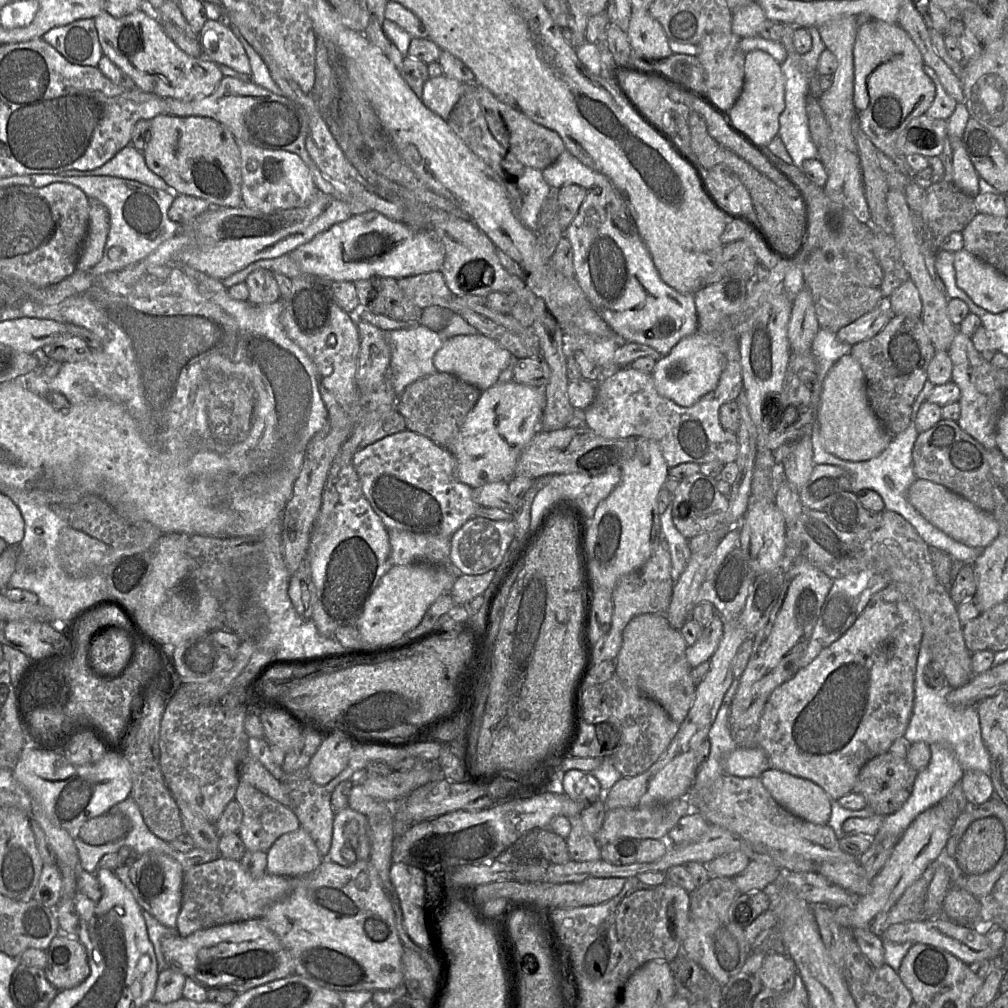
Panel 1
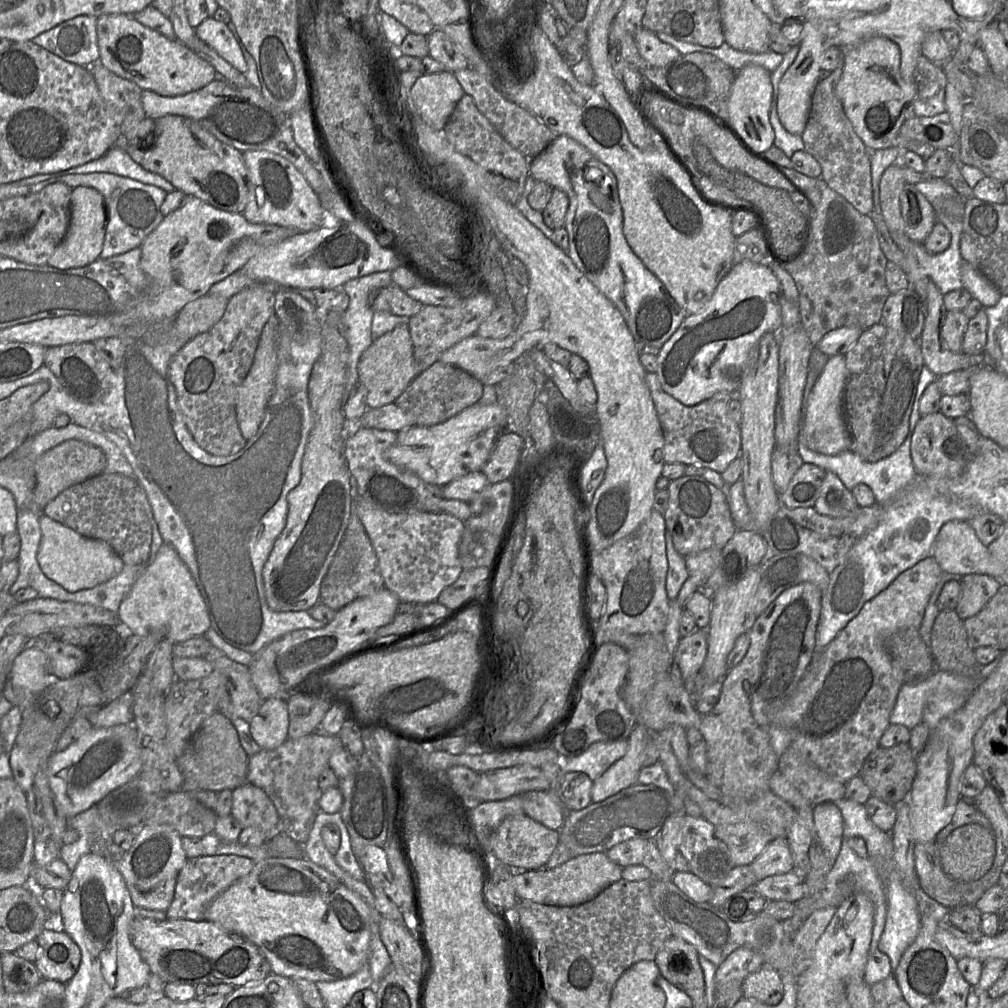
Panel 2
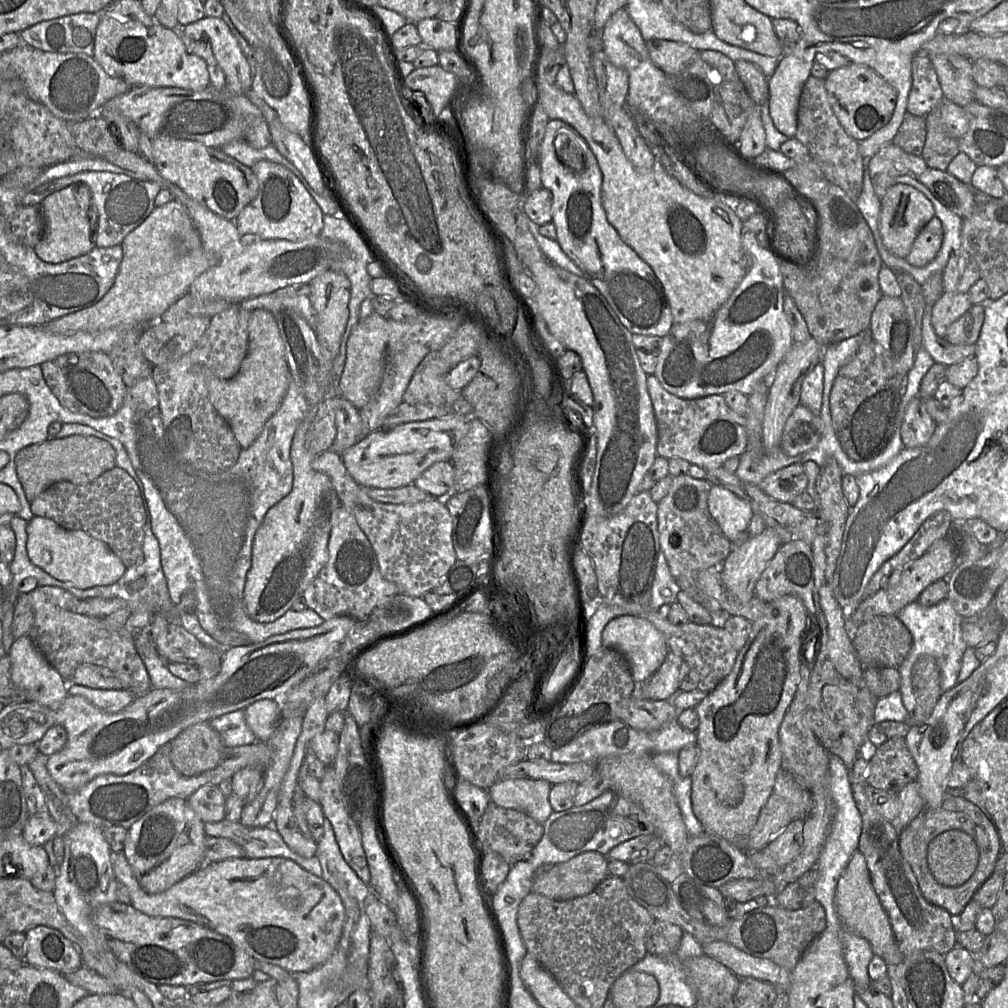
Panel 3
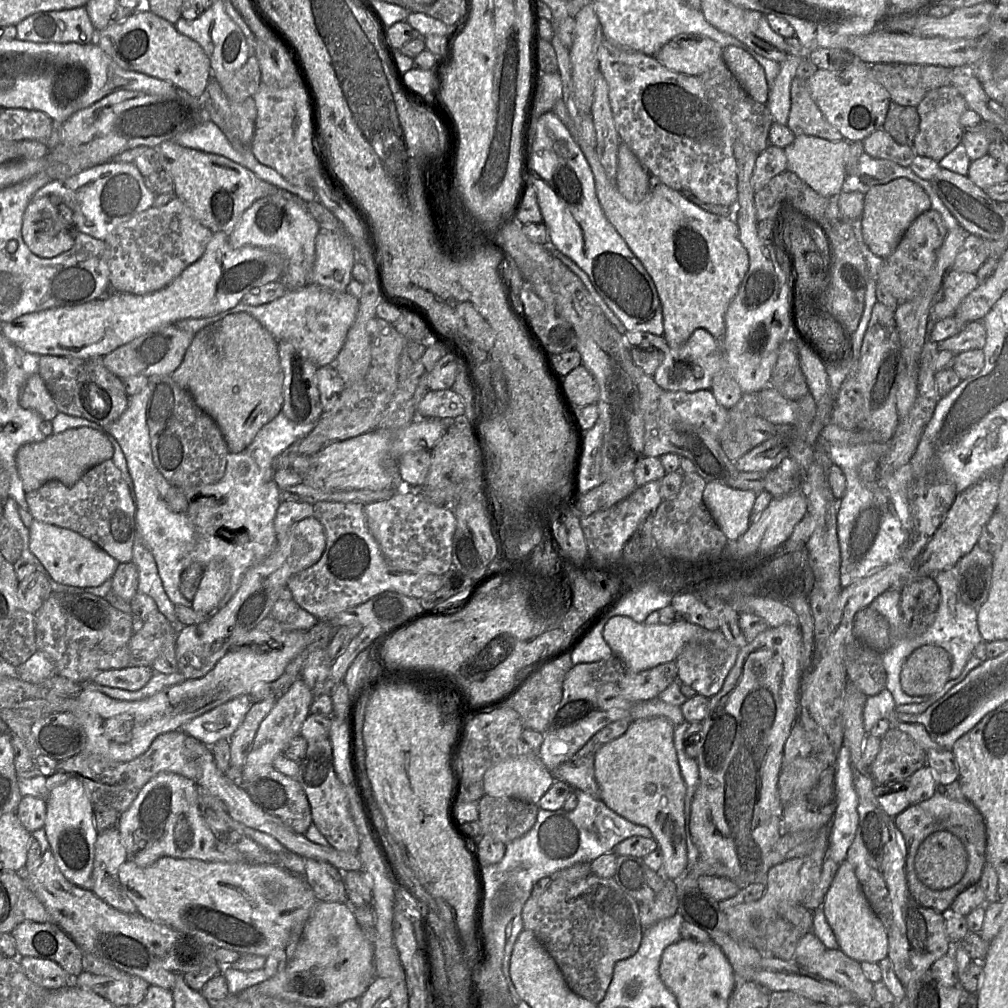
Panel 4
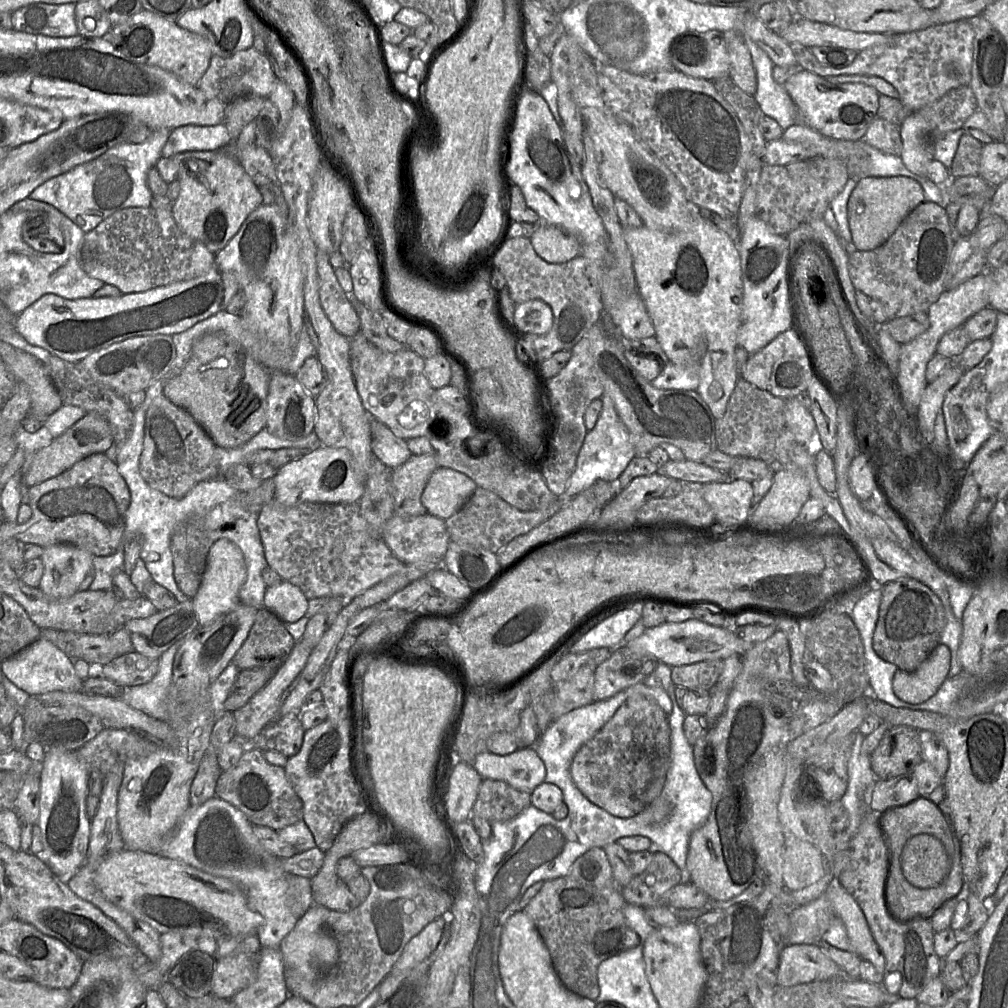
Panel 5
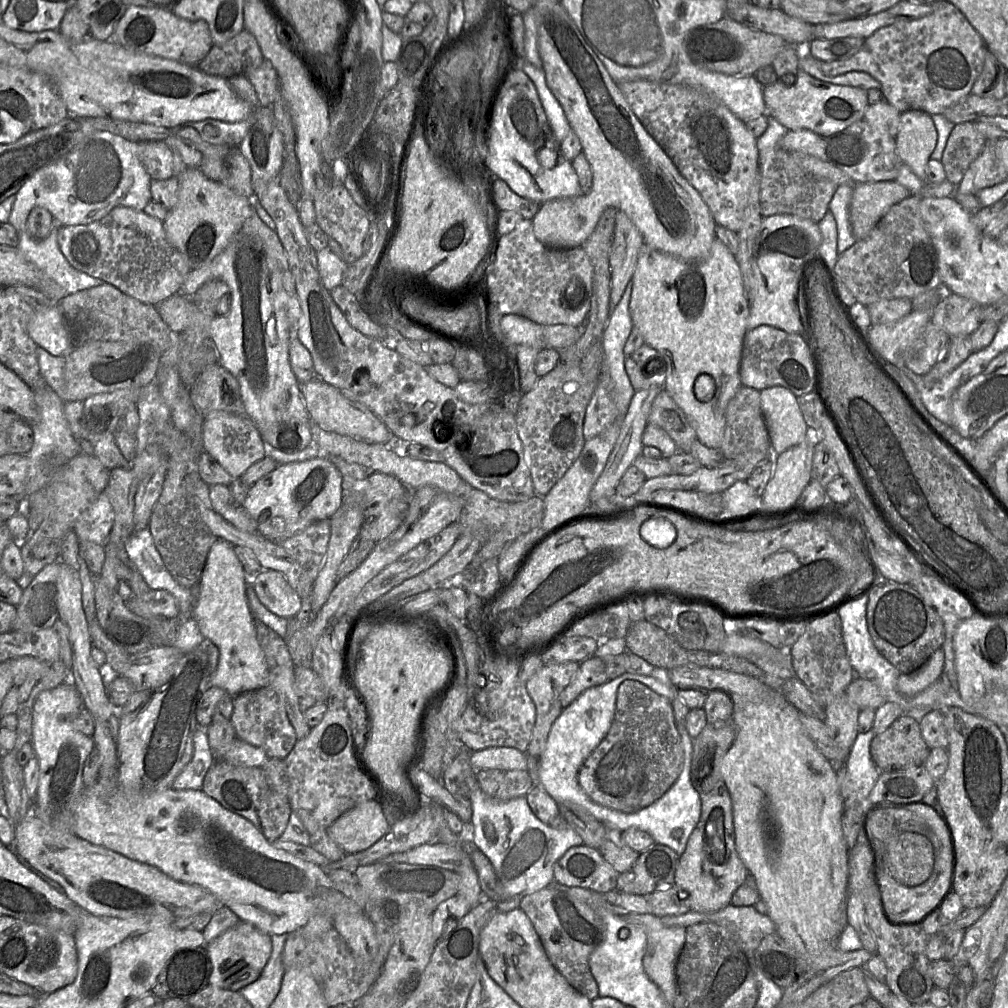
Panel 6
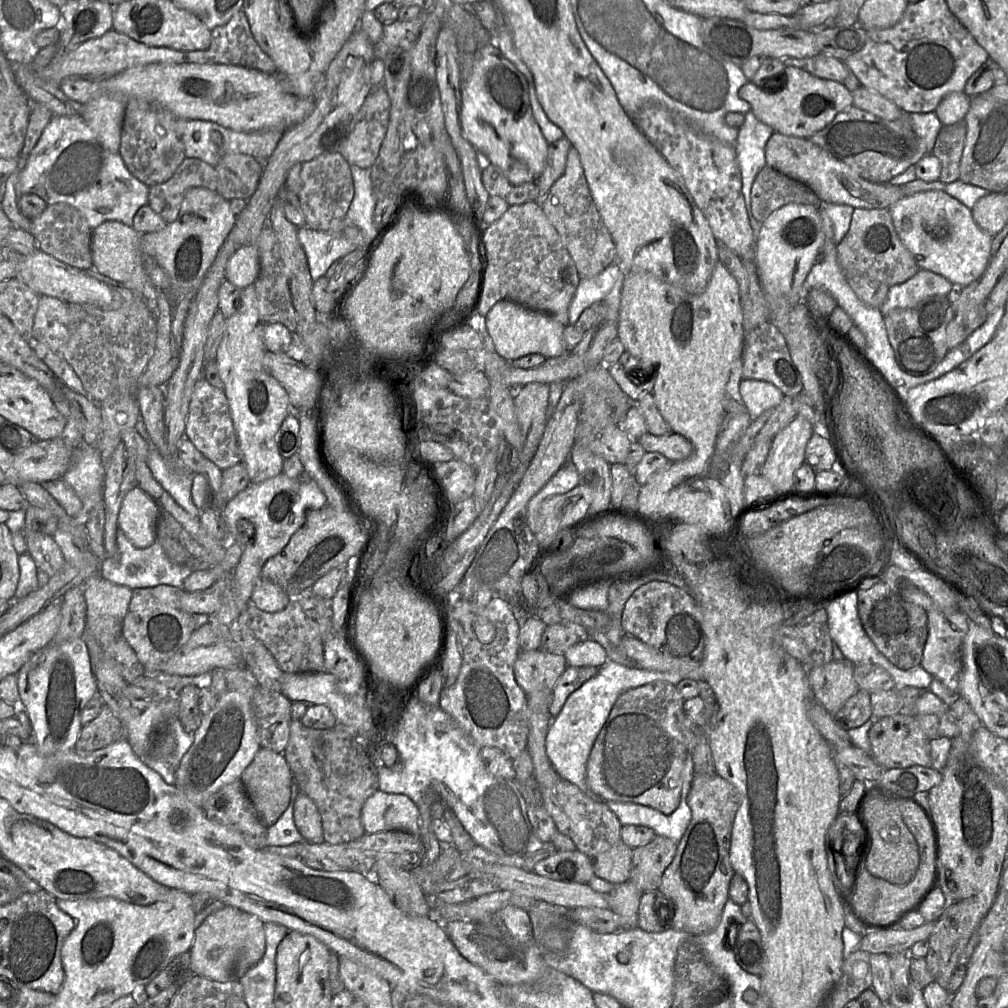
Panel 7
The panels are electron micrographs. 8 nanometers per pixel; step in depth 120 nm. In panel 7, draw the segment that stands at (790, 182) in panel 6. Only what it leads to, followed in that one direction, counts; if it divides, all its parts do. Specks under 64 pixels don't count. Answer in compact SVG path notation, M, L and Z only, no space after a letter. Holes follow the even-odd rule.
M768 165L764 166L756 175L751 186L748 208L750 217L761 224L775 210L788 203L806 204L818 208L821 205L818 196L806 184L793 179Z

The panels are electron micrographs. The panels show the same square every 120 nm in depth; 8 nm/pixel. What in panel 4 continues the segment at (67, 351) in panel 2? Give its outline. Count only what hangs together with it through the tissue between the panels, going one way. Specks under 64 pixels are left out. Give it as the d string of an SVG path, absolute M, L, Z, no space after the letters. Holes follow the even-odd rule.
M40 357L39 374L54 398L59 412L87 419L105 427L116 421L128 406L123 379L111 373L100 358Z

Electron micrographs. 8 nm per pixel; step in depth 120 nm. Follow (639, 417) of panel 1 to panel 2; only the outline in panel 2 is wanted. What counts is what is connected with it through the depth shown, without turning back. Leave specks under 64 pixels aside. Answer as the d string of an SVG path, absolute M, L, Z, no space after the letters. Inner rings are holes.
M647 372L645 379L663 430L663 457L666 463L696 465L721 474L727 469L733 460L741 457L740 424L732 420L727 414L728 404L736 393L726 391L718 392L711 398L695 406L685 406L663 390L656 372Z

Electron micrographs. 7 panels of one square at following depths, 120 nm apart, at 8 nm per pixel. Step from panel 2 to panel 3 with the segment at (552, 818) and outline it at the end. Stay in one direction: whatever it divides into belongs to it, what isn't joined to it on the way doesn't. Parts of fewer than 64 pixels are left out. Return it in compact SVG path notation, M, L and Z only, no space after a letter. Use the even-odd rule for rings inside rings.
M519 778L498 781L487 792L498 806L524 812L543 825L554 812L549 802L551 786L545 780Z

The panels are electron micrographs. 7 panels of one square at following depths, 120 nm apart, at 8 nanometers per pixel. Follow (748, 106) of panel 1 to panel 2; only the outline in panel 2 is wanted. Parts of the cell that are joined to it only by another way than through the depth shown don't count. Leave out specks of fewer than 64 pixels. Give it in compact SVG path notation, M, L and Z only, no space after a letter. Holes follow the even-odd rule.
M749 64L736 71L728 98L728 120L739 135L756 151L765 152L774 145L775 133L770 123L773 99L771 72L759 65Z

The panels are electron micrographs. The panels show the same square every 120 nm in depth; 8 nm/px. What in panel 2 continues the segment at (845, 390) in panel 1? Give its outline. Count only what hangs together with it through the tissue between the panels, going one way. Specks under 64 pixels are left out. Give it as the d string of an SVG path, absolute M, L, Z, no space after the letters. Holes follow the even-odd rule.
M845 355L829 357L815 386L808 395L799 443L805 444L809 449L825 455L837 455L843 451L850 450L851 438L842 405L847 378L848 371Z

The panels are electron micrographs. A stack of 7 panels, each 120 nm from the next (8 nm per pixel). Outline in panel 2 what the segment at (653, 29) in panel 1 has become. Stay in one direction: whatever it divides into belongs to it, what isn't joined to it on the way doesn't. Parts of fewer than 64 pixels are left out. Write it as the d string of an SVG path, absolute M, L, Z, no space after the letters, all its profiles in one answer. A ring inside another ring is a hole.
M641 28L634 35L642 61L652 67L663 67L677 60L681 54L670 44L662 42L655 32Z

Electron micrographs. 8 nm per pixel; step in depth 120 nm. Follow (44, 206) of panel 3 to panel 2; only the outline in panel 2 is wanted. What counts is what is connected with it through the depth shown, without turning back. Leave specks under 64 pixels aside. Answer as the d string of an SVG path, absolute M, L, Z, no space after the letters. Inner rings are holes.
M91 187L73 188L70 208L71 215L67 233L47 262L47 265L57 269L86 266L99 258L103 247L107 215L102 194Z

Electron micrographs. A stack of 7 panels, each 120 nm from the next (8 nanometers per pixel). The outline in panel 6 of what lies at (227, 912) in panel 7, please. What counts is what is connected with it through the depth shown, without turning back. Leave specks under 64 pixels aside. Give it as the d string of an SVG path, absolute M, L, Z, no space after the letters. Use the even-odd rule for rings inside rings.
M240 920L236 926L204 947L212 965L209 984L225 990L240 991L260 977L271 955L271 937Z

